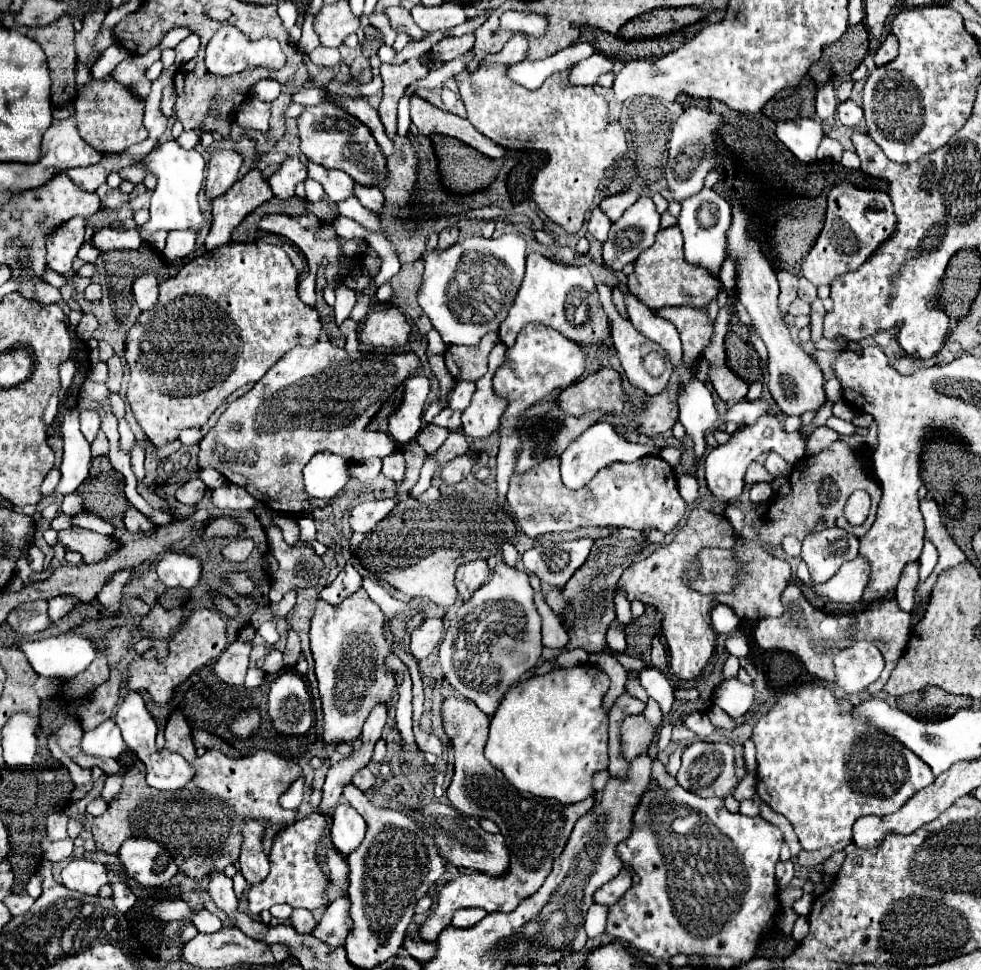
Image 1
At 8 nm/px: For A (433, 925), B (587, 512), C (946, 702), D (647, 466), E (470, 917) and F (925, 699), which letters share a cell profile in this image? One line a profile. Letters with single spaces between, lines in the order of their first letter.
A
B D
C F
E

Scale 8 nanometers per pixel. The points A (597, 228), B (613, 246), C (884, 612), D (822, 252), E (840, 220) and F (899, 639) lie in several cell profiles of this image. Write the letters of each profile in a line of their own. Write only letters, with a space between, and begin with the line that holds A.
A
B
C F
D E

